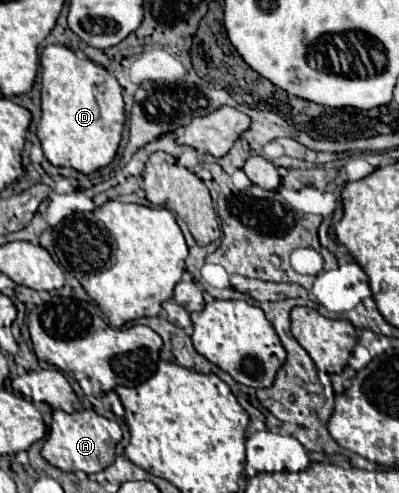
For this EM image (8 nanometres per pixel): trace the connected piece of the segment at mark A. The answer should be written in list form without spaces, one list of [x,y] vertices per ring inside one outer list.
[[[55,410],[41,456],[59,470],[65,470],[65,472],[83,470],[85,474],[95,474],[113,464],[115,446],[119,440],[121,440],[119,424],[115,420],[107,420],[99,416],[95,410],[81,410],[73,414]]]

